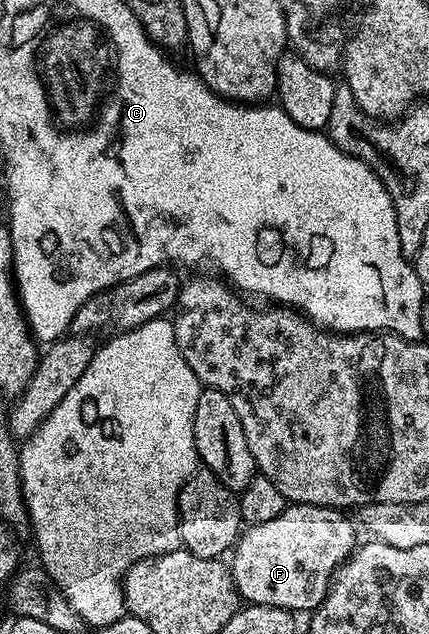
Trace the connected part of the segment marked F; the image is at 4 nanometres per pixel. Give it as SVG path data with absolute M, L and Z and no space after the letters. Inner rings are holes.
M288 503L286 510L269 522L252 524L240 535L229 556L231 577L235 589L247 604L260 604L283 608L292 614L310 614L318 608L331 588L331 580L340 566L347 561L357 547L356 525L352 517L338 508L326 508L316 504Z

